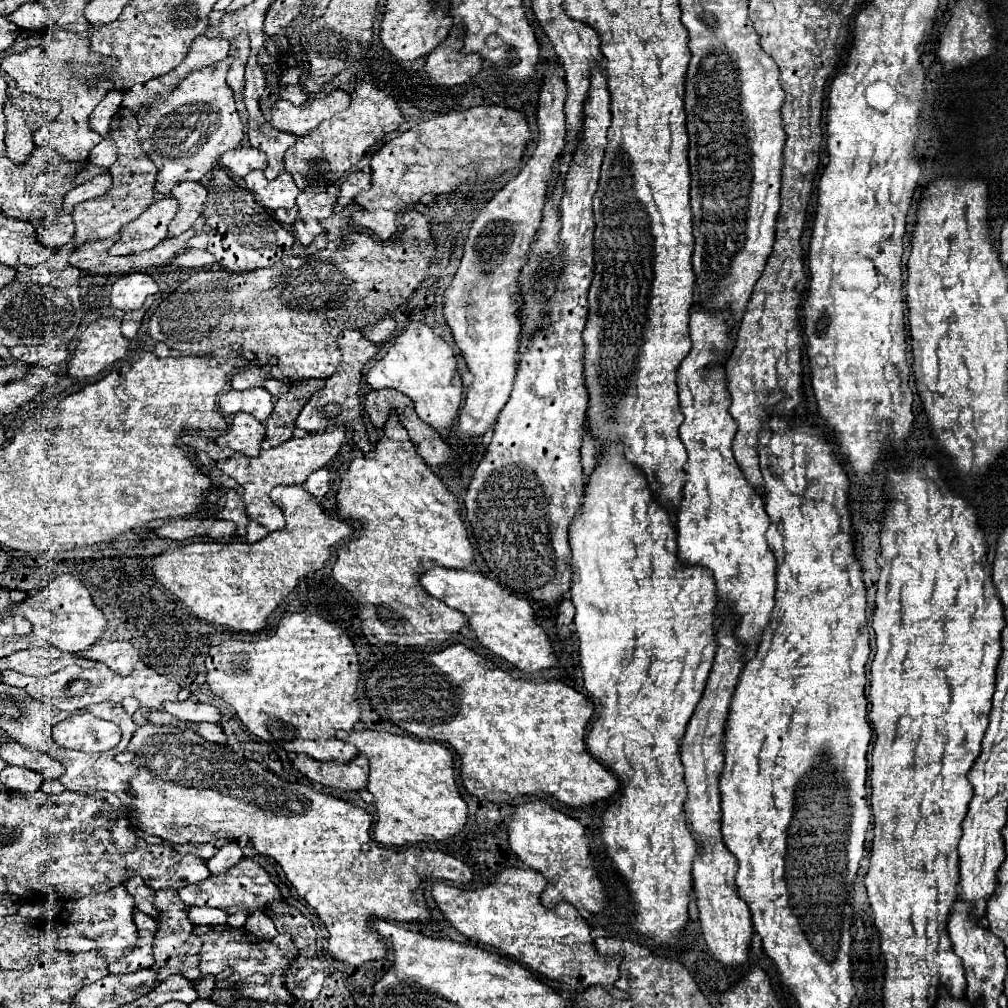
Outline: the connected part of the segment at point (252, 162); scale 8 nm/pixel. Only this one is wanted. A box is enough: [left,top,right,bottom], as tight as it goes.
[220,147,266,177]

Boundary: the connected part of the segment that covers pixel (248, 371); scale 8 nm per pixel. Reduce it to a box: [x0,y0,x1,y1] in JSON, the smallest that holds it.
[230,367,266,389]

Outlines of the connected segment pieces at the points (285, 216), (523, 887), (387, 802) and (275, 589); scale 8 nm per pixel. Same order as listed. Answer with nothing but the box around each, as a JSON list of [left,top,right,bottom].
[[274,207,298,225],[432,867,626,999],[338,729,468,845],[152,485,352,633]]

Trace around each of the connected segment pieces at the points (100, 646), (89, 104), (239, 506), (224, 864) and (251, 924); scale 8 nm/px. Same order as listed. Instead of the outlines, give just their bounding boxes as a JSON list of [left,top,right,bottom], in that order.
[[76,641,140,675],[2,31,110,163],[216,491,248,537],[206,841,244,875],[246,911,276,939]]

